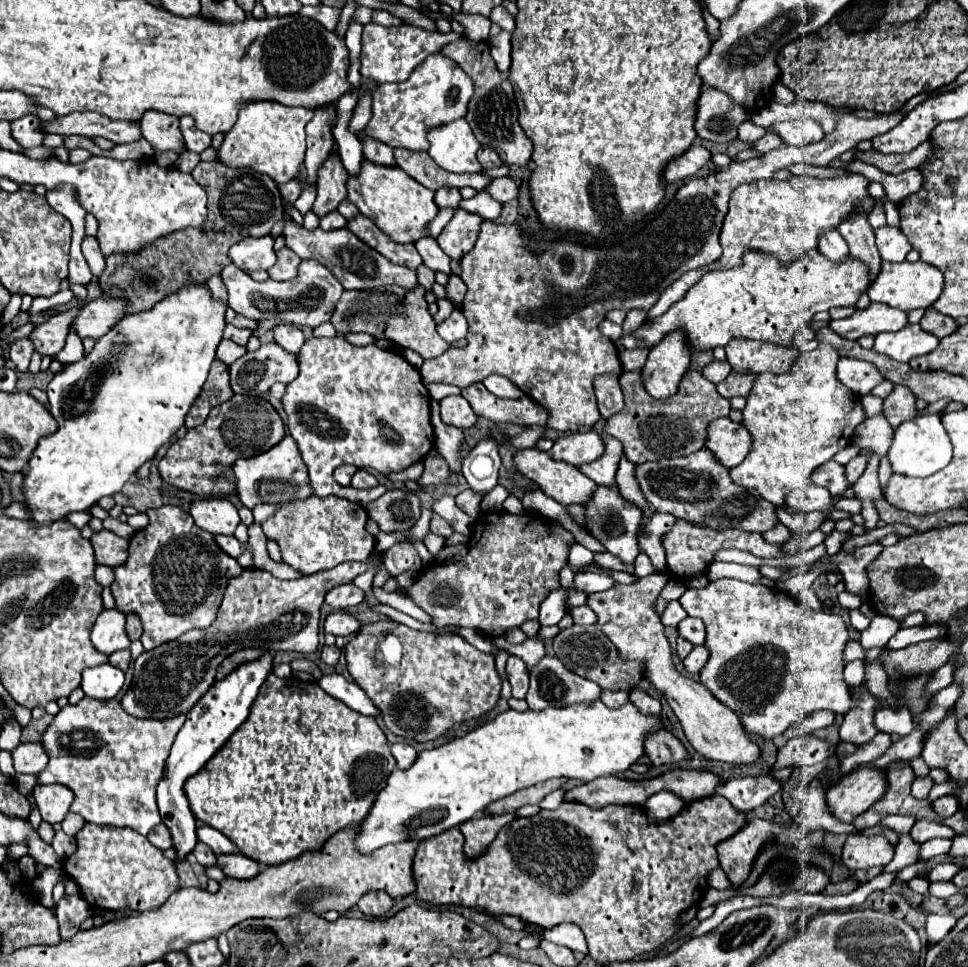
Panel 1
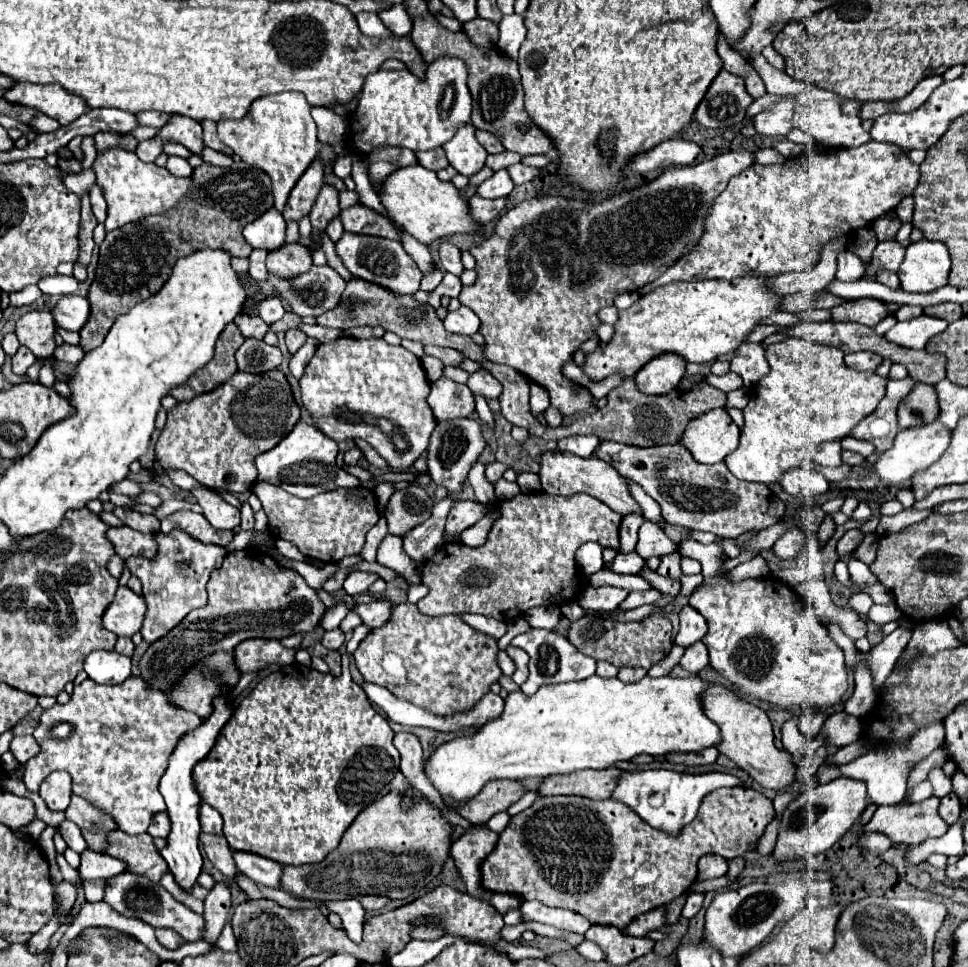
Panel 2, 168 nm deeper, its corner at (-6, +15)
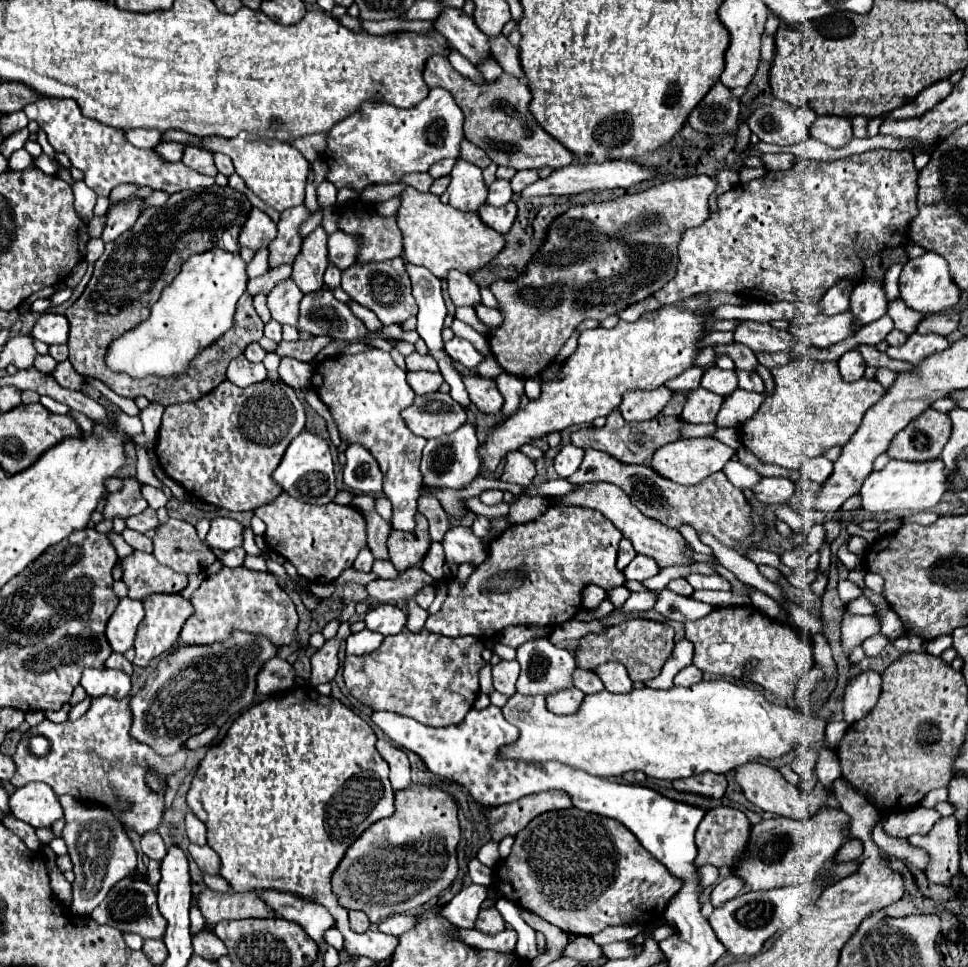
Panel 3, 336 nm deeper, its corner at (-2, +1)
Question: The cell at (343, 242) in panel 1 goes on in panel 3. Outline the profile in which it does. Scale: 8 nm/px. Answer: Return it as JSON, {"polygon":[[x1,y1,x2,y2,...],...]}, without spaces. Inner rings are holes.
{"polygon":[[393,258,391,262,367,262,367,266,351,264,341,274,341,288,355,302,375,312,383,324,405,322,409,316,417,314,417,304,411,296,411,282,409,282,403,258]]}

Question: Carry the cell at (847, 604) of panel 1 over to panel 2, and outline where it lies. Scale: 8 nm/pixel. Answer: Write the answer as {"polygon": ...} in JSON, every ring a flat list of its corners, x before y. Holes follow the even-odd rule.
{"polygon":[[853,556,847,560,847,566,849,566,849,572,851,572,851,580,857,582,857,584,873,584,873,582,877,580,877,578,871,574,869,566,863,564,861,560,853,558]]}

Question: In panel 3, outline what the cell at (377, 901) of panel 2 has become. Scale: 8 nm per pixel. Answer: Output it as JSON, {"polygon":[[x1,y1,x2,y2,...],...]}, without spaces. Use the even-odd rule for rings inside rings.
{"polygon":[[351,910,351,912,349,912,349,922,351,922,351,928,353,928,355,932,365,932,365,930,371,926,369,918,367,918,361,910]]}

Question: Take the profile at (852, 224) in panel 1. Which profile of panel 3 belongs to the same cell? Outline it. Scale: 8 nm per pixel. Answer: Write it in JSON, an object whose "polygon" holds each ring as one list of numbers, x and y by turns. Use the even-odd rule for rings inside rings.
{"polygon":[[895,298,895,300,889,302,887,314,893,318,895,328,901,330,901,332,905,332,905,334,913,334,915,328,917,328,917,324,923,318,923,314,919,314,915,310,911,310,909,306,905,306,905,302,901,298]]}

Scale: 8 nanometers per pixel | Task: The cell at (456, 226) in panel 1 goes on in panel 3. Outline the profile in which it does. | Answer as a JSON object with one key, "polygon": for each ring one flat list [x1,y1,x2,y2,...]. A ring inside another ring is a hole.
{"polygon":[[509,202,507,206,489,206,489,204,483,204,479,210,479,218,493,230,497,230,499,234,505,234,509,232,513,220,515,220,515,214,517,214,517,206,515,202]]}

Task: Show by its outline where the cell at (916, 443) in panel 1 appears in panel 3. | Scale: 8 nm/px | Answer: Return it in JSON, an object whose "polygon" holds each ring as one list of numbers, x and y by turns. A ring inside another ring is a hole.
{"polygon":[[941,458,933,462,903,462,889,460,879,472,871,472,861,486,863,508,869,512,921,512,933,508,945,492,945,464]]}

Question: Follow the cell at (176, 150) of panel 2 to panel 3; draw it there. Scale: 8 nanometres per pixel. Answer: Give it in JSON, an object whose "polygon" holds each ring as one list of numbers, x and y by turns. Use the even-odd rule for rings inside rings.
{"polygon":[[163,142,161,146,155,146,155,152,163,158,163,160,171,160,171,162,177,162,181,160,183,156,183,150,185,150,185,144,171,144,171,142]]}

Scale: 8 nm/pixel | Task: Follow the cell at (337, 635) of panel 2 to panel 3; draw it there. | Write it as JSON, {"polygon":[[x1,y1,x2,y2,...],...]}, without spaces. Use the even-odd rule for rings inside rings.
{"polygon":[[343,622,339,632,325,642,323,648,319,648,313,656,311,656,311,666,313,666,313,672,311,672,311,686,317,686,321,682,331,682,337,674,337,668,339,668,339,646,341,642,349,636,349,624]]}

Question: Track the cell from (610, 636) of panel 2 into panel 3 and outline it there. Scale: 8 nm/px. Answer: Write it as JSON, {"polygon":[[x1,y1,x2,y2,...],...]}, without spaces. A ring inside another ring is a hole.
{"polygon":[[625,620,617,626,611,626,603,634,589,634,579,640,575,648,577,666,581,670,595,670,595,666,607,664,607,662,621,662,627,669,633,682,647,682,661,674,661,668,665,660,671,656,673,650,673,628,663,622,651,622,651,620]]}

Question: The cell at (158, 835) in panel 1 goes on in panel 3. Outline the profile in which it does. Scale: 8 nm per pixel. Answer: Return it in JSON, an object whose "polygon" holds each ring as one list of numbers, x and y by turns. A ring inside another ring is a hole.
{"polygon":[[147,832,141,836,141,850,147,854,151,860,161,860,167,852,163,838,157,832]]}

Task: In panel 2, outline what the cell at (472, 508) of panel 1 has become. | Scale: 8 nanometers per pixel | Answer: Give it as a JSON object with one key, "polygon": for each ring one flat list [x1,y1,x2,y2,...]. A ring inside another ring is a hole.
{"polygon":[[495,460,493,464,487,464,485,476,487,476,487,480,489,480,489,482,493,482,493,484,495,484,495,480,499,480,507,468,509,468,507,464,501,464,501,462,497,462,497,460]]}

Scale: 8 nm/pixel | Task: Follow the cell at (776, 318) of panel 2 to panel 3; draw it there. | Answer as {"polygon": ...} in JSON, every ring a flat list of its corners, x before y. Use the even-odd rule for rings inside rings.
{"polygon":[[727,331,727,332,713,332,711,334,708,334,699,342,699,346,701,348,712,346,714,344,728,344,734,341,733,338,733,332]]}

